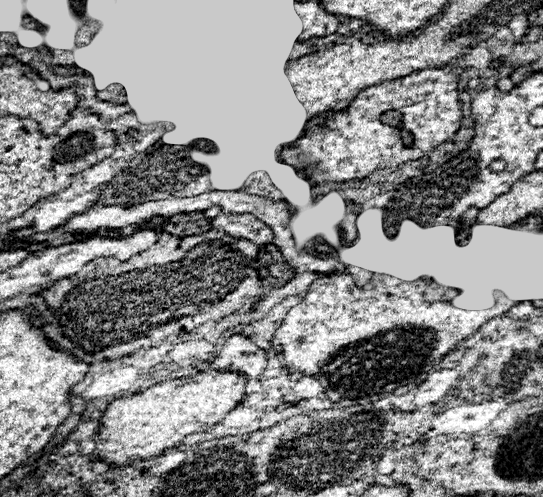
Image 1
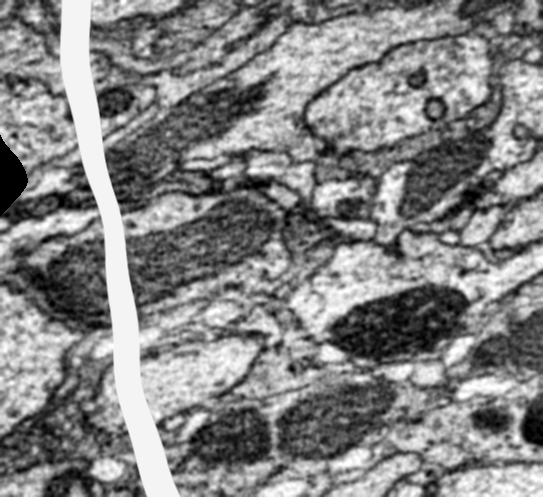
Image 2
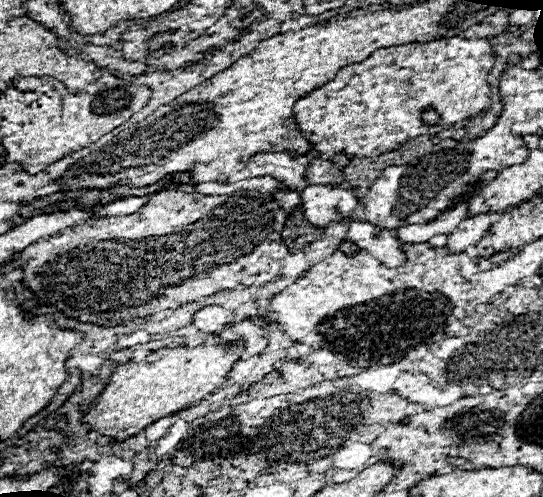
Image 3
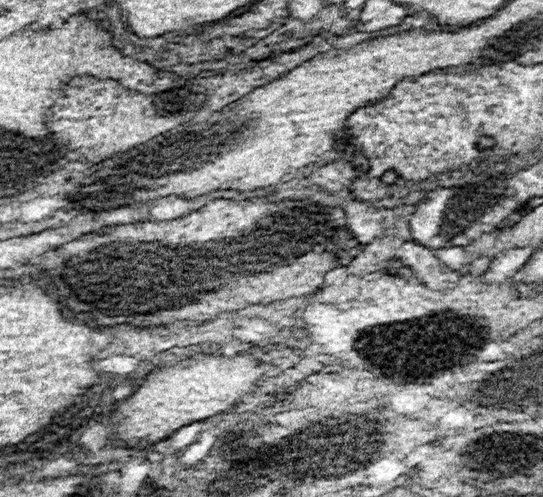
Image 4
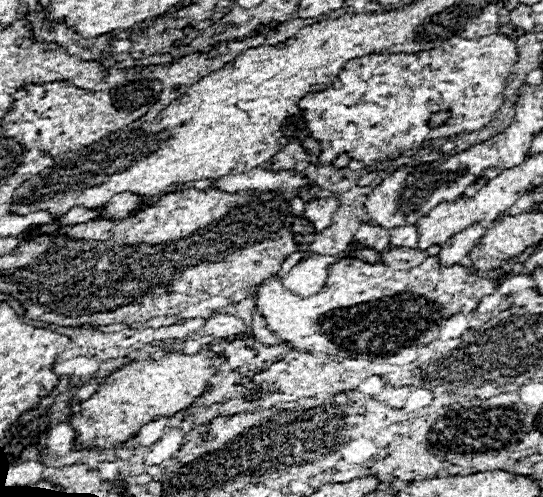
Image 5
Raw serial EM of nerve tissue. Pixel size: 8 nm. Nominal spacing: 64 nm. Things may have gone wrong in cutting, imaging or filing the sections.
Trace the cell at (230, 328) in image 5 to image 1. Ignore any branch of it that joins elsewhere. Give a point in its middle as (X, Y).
(188, 355)

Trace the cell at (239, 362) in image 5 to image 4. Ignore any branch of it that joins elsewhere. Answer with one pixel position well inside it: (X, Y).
(280, 357)

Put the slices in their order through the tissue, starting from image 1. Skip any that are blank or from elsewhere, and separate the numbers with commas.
1, 2, 3, 4, 5

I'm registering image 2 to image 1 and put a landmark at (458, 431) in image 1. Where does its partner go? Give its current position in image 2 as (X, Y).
(483, 395)

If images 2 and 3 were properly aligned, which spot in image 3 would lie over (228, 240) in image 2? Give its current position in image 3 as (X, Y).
(223, 241)

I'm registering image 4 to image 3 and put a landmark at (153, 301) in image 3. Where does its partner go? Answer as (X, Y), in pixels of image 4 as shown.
(192, 306)

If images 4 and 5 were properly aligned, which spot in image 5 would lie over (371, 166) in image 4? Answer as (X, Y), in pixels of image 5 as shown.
(322, 150)

